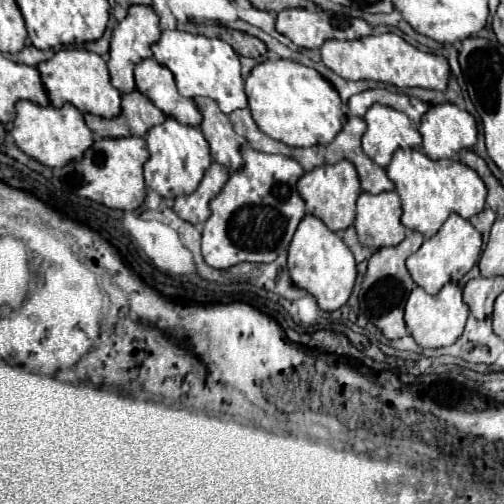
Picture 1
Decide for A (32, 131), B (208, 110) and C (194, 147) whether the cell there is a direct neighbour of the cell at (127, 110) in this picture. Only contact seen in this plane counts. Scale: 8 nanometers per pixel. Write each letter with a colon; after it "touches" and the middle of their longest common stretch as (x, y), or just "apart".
A: touches (88, 126)
B: apart
C: touches (155, 126)

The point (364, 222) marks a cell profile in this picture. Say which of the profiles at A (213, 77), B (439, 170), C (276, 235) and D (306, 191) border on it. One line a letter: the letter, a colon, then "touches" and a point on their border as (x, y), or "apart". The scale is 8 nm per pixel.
A: apart
B: touches (401, 210)
C: apart
D: touches (355, 208)

